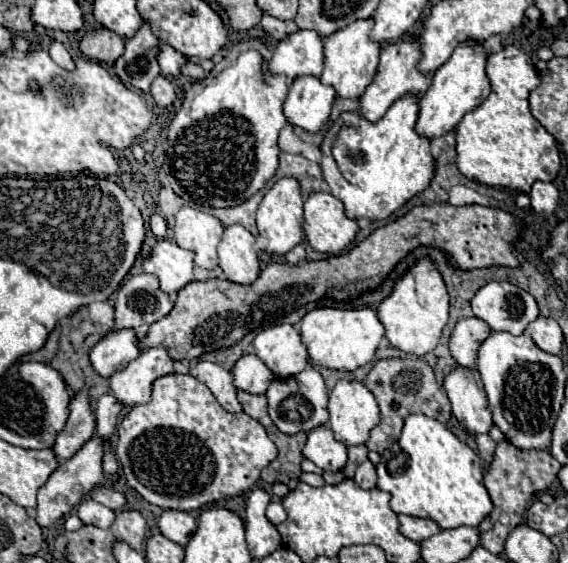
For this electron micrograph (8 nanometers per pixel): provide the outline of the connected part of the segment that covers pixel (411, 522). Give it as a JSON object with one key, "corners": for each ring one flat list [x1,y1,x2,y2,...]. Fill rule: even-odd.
{"corners":[[401,514,401,516,399,516,399,522,401,522,401,532,403,532,407,538,415,540,415,542,427,540,427,538,431,538,433,534,437,534,437,532,441,530,441,528,439,528,433,520,429,520,429,518,415,518,415,516,405,516,405,514]]}

